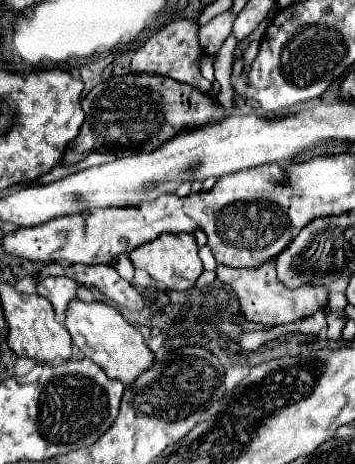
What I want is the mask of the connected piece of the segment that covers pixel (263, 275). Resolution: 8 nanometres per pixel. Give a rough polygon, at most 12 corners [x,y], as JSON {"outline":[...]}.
{"outline":[[269,260],[217,266],[243,318],[287,324],[327,308],[323,286],[287,290]]}

